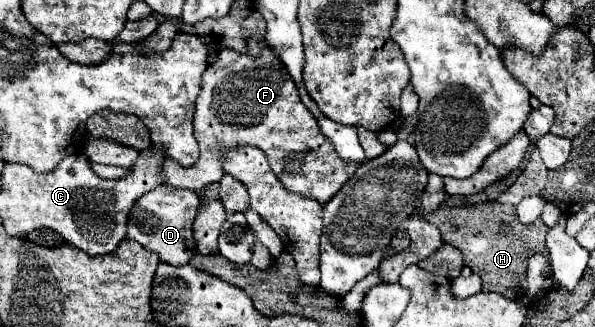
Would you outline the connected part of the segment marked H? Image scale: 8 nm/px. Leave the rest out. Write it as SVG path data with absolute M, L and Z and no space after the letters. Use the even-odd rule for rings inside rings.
M482 202L462 208L450 208L442 204L436 212L422 212L422 214L430 224L436 224L446 244L452 244L462 252L464 264L474 274L482 276L484 292L486 290L500 292L512 300L522 300L528 294L528 276L526 276L528 258L532 254L548 254L544 244L544 234L550 228L540 218L532 224L520 224L516 216L516 206L500 202ZM502 222L510 224L510 232L506 236L498 232Z

